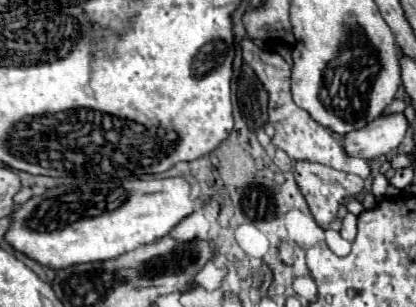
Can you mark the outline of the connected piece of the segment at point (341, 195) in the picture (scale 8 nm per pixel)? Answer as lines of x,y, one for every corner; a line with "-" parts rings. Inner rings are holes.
299,161
297,163
297,171
295,171
295,181
299,185
299,191
303,193
311,215
315,217
317,225
327,229
329,223
337,217
337,209
343,201
347,201
349,197
355,197
361,189
363,189
363,179
359,179
357,175
351,173
343,173
337,169
331,169
327,165
321,163
309,163
309,161

